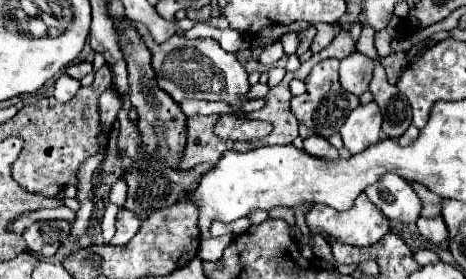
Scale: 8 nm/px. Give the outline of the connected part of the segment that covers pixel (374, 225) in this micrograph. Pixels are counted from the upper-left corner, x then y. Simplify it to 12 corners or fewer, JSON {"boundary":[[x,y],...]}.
{"boundary":[[363,195],[349,211],[323,204],[305,217],[307,227],[355,247],[391,233],[389,219]]}

